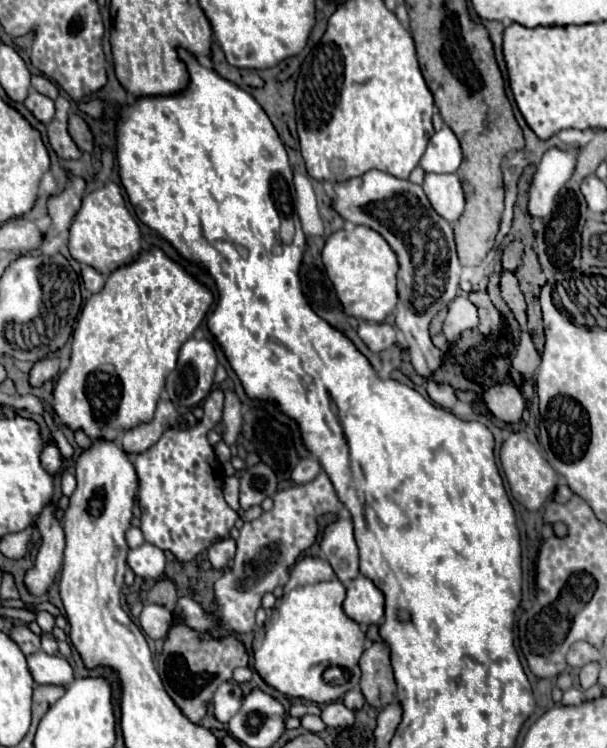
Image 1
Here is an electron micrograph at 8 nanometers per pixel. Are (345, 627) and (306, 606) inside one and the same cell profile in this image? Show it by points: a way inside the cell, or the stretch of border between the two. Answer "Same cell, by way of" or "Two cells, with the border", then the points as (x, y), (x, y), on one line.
Same cell, by way of (325, 616)

